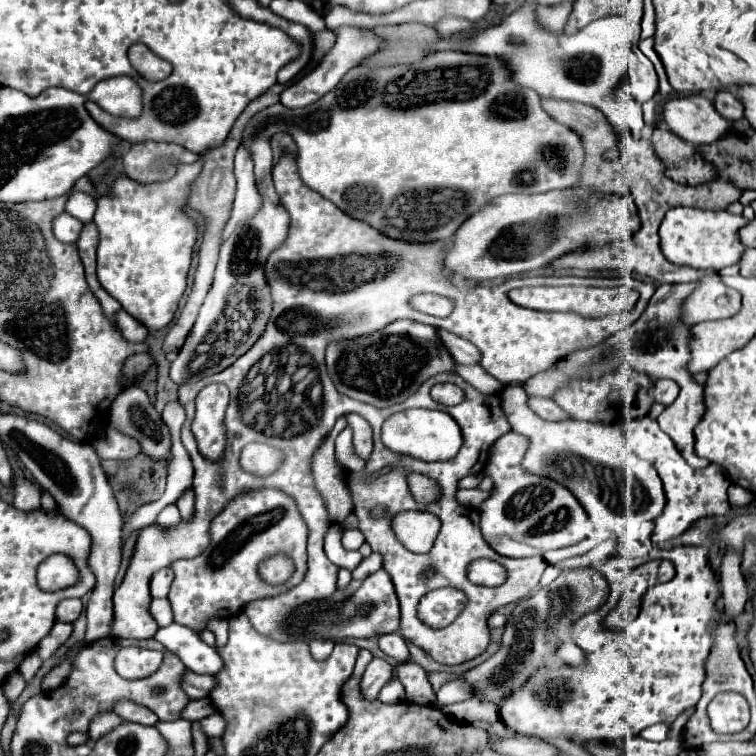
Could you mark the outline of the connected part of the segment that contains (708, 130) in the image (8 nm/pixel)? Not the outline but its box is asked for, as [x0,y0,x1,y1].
[661,94,731,146]

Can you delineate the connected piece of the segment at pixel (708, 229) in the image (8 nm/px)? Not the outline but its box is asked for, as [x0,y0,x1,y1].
[661,208,747,270]

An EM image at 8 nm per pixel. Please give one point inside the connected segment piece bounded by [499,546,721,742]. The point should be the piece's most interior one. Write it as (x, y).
(629, 682)

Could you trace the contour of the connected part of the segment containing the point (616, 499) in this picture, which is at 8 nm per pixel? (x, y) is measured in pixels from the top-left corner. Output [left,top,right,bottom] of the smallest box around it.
[501,384,665,534]

